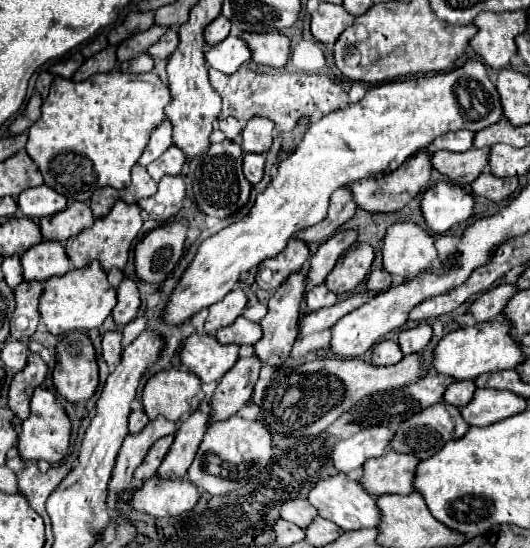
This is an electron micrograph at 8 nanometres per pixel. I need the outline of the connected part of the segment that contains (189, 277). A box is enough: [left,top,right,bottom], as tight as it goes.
[160,60,502,326]

